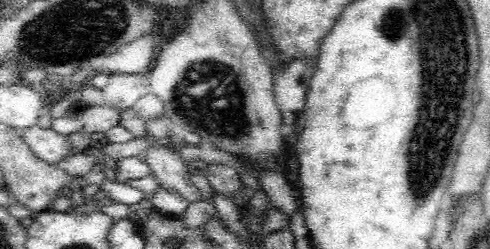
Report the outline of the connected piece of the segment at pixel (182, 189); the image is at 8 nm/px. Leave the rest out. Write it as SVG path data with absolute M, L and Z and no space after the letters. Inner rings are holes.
M152 141L142 158L149 164L159 186L181 194L189 204L202 200L202 193L190 180L188 166L177 150Z

